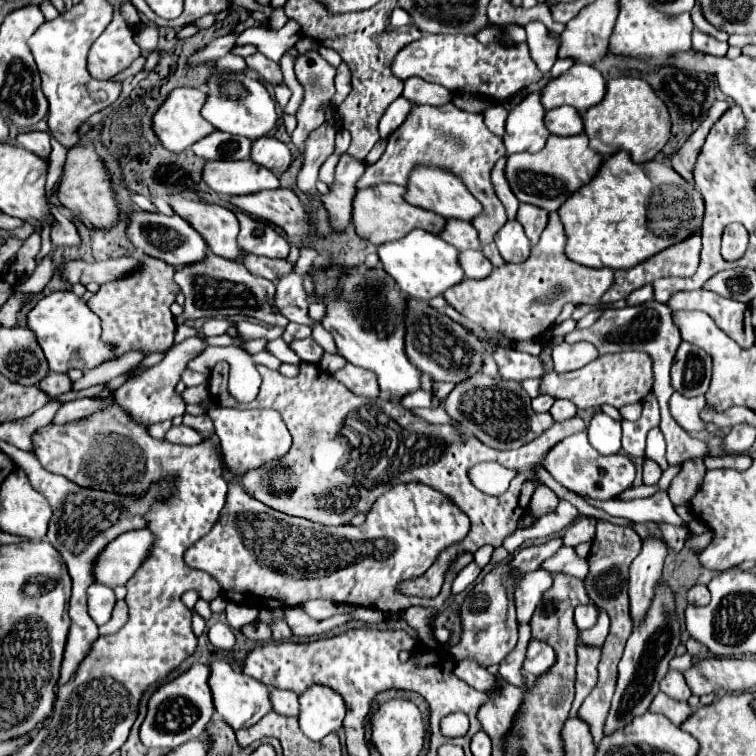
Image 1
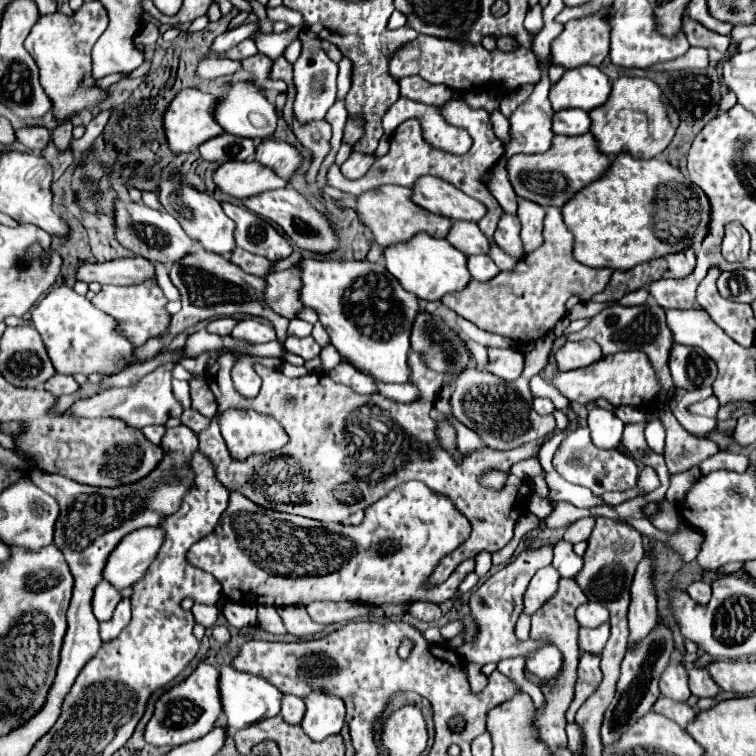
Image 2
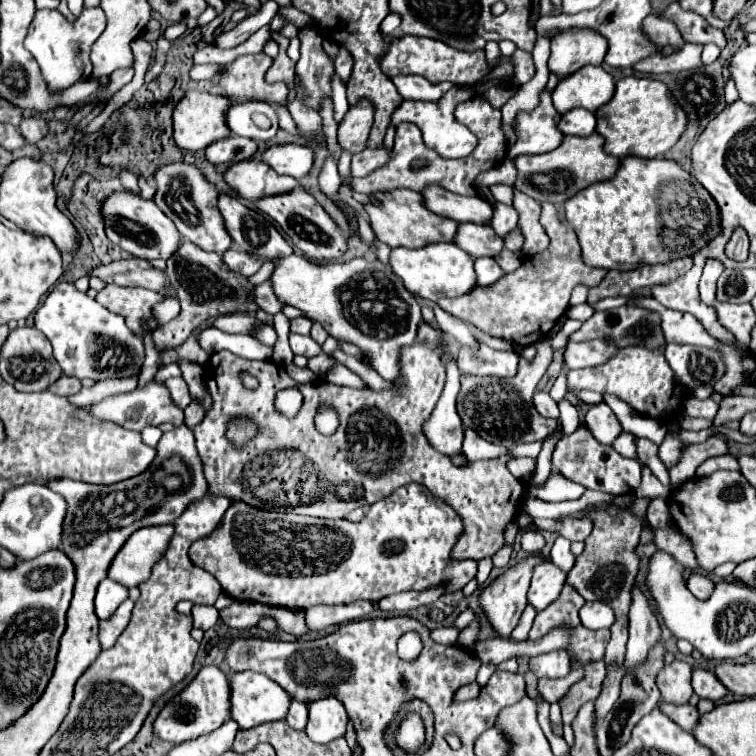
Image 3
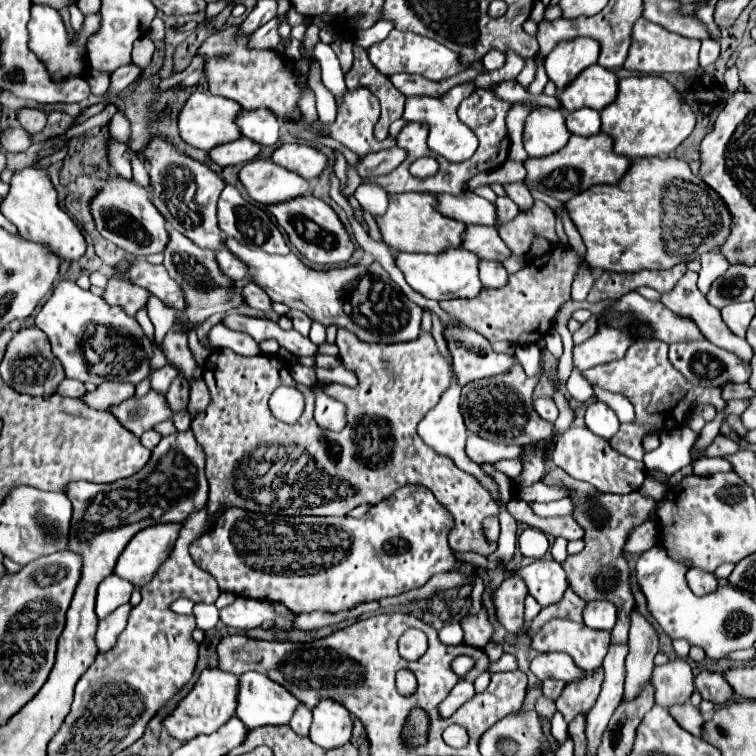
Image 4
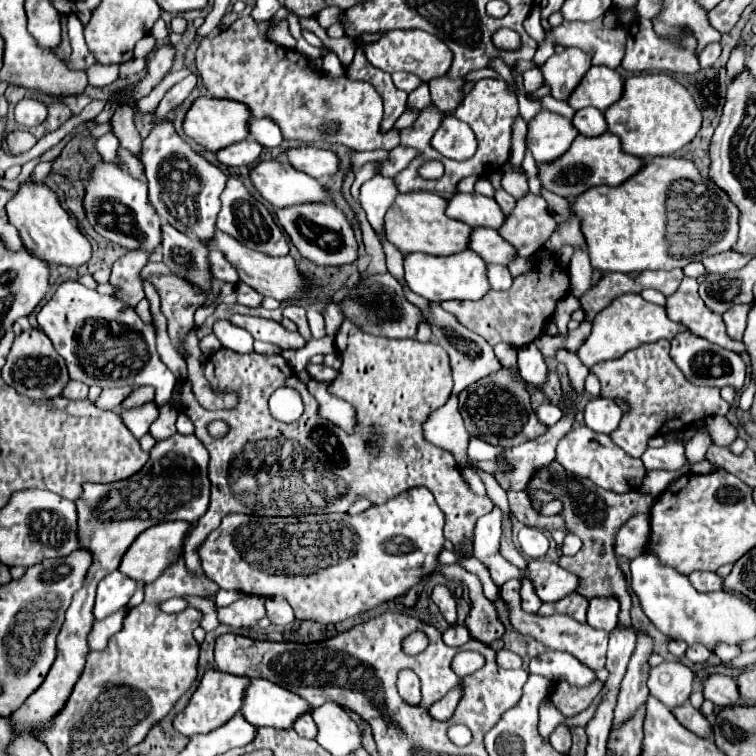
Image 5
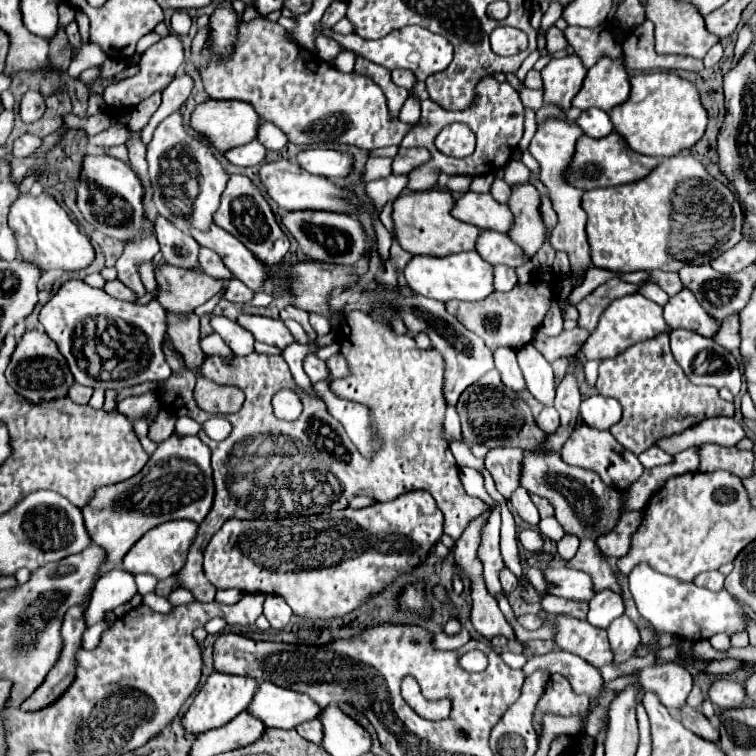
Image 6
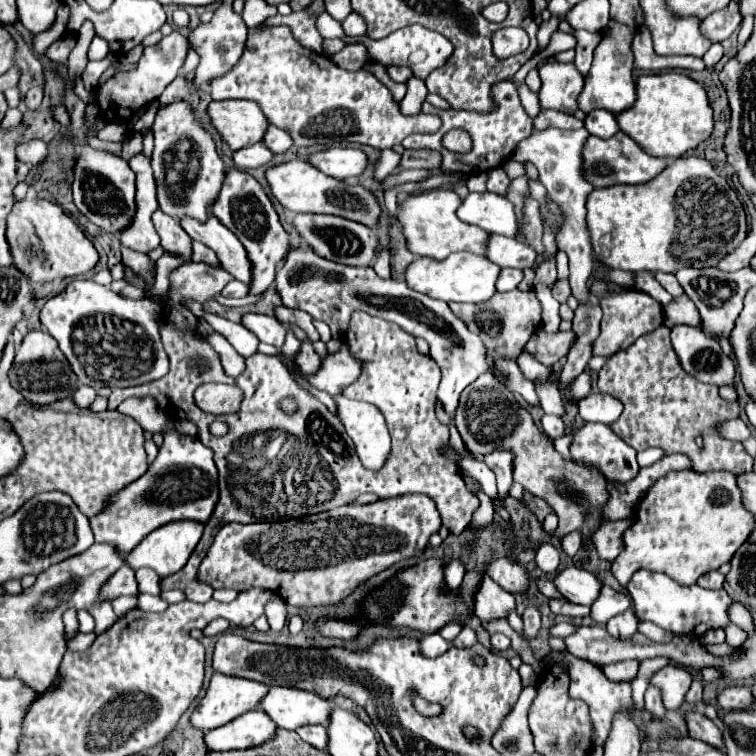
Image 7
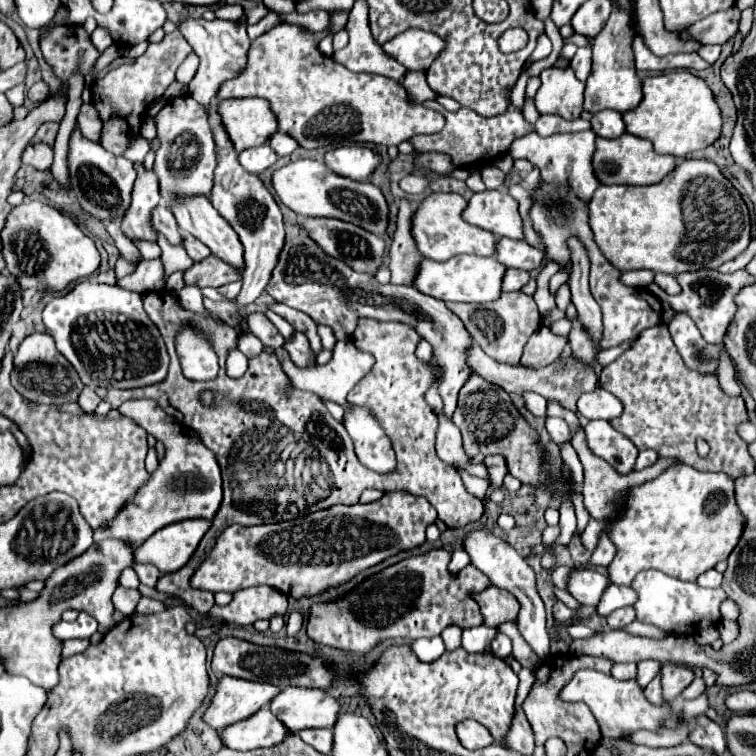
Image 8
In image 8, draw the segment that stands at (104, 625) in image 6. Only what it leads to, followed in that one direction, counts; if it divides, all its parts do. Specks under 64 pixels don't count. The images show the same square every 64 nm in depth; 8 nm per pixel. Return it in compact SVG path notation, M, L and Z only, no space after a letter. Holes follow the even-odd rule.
M66 640L64 642L64 650L62 650L62 658L66 658L66 656L72 656L72 654L78 654L78 652L84 652L86 648L90 646L90 640Z

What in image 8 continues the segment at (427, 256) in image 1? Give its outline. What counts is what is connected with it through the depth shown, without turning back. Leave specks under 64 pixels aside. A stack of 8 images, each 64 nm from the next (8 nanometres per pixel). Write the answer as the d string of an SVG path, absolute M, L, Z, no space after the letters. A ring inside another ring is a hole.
M454 256L446 262L436 260L422 260L418 264L418 272L414 278L414 288L438 298L442 302L474 302L474 304L488 304L502 294L502 276L506 268L496 258L480 258L480 256Z

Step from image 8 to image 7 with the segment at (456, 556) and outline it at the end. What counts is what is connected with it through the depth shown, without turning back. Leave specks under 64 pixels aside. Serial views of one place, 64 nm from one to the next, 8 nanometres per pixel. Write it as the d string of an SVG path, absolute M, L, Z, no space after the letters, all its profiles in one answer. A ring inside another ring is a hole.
M458 560L450 562L450 566L444 570L444 578L450 588L460 588L460 582L464 580L464 566Z

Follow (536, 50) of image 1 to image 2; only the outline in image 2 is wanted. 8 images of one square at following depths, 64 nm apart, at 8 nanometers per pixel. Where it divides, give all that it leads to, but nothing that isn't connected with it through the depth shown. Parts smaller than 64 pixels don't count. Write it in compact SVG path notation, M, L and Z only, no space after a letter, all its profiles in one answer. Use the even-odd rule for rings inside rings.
M532 8L526 14L526 20L524 20L524 28L528 30L528 34L532 34L532 40L542 30L542 26L544 26L544 22L542 22L542 8ZM550 56L540 60L540 72L542 72L542 80L534 86L534 92L530 94L530 98L520 104L512 116L510 116L510 142L506 144L506 158L514 156L514 154L540 154L546 152L550 148L552 142L552 114L554 110L548 104L548 90L550 90L550 78L548 78L548 68L550 68Z

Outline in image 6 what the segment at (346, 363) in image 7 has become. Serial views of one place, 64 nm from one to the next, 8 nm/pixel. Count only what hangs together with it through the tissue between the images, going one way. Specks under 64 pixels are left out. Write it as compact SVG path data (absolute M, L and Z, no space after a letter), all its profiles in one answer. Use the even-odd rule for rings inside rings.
M334 354L334 356L330 356L330 358L326 360L326 364L328 364L328 370L330 370L330 383L336 378L342 378L349 374L348 364L346 364L346 360L344 360L342 354Z

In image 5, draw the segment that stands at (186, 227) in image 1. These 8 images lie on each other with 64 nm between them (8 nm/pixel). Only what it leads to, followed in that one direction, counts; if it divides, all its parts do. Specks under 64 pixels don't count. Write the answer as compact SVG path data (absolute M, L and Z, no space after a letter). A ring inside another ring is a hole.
M98 164L86 182L84 208L88 222L106 240L126 248L126 250L146 250L154 252L162 244L162 224L160 216L148 200L148 186L142 180L132 178L126 170L116 164Z

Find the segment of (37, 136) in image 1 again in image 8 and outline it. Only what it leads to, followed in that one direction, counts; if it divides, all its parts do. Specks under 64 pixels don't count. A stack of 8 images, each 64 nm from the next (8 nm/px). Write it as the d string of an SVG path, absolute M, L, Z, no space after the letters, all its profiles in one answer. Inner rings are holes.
M36 82L30 90L28 90L28 98L34 104L40 104L44 98L48 96L48 84L46 82Z

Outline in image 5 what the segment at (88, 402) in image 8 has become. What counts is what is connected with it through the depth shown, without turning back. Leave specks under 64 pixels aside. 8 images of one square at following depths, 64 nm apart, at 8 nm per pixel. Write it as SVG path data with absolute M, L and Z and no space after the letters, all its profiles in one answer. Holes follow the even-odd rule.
M70 380L66 384L66 388L62 390L62 396L64 398L70 398L70 400L86 400L88 398L88 386L84 382Z

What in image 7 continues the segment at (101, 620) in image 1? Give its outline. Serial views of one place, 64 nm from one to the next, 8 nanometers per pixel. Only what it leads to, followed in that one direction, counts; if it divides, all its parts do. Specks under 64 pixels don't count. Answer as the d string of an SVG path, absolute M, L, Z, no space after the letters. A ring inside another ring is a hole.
M122 566L116 570L100 588L100 600L112 602L120 596L136 596L138 594L138 584L134 578L134 570L130 566ZM78 610L78 620L80 620L80 632L92 632L96 626L96 620L88 610Z

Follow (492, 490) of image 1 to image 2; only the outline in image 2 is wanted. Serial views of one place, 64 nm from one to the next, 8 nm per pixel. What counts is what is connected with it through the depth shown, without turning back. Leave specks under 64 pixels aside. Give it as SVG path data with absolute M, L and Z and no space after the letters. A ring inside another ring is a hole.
M537 457L528 458L514 464L510 469L511 474L521 479L532 479L536 476L546 477L546 472L541 467ZM488 468L488 470L484 470L484 472L478 476L478 482L480 482L484 488L496 490L496 492L500 492L500 490L506 486L506 480L508 480L508 474L506 474L506 472L500 472L500 470L496 470L496 468Z

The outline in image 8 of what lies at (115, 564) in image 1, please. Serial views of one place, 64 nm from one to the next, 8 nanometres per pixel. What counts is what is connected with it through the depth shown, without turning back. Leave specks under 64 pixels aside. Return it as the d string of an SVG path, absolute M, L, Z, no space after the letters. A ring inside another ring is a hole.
M200 518L160 528L156 536L150 536L134 550L134 564L154 564L160 574L176 572L190 560L208 528L210 522Z

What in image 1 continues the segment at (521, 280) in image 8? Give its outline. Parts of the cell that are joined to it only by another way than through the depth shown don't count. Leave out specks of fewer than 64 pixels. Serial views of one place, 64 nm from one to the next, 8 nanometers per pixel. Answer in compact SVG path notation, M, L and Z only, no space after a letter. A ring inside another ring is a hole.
M464 250L460 252L460 268L464 270L466 278L484 278L492 272L492 264L484 258L480 250Z

